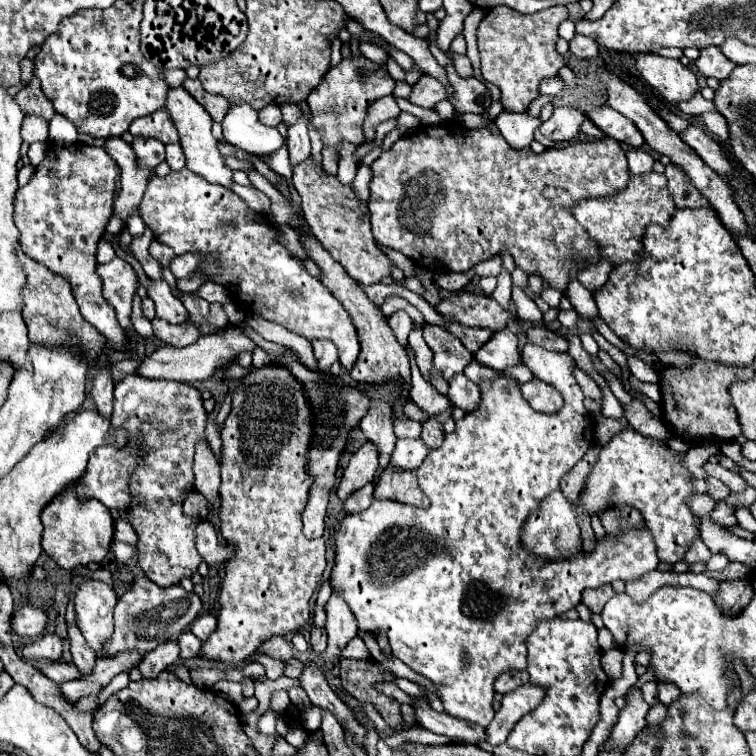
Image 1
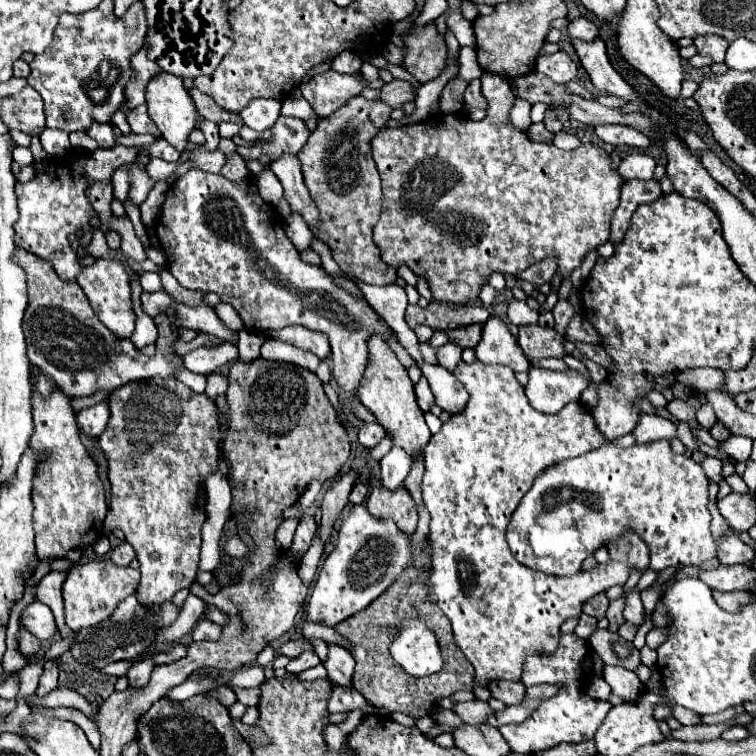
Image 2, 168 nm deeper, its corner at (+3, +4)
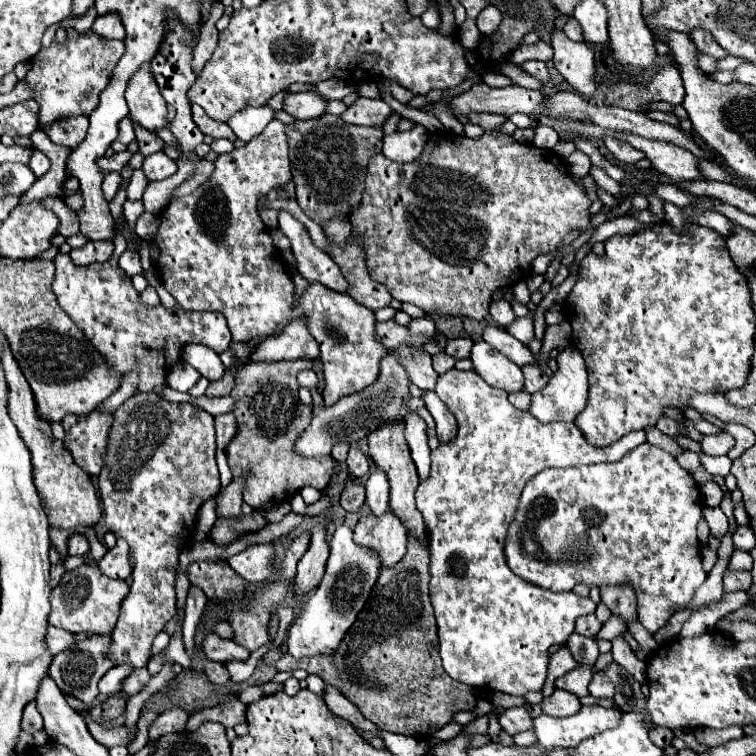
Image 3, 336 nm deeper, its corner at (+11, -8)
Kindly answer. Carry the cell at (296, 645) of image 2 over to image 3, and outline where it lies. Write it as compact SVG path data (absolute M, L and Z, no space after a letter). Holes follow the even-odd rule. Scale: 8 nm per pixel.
M409 534L407 554L397 564L393 564L393 568L381 570L365 608L359 612L355 624L349 628L339 648L329 656L309 656L305 660L293 660L293 656L289 656L287 652L275 662L275 668L279 672L303 668L311 674L319 674L327 684L337 686L359 708L359 712L381 730L405 734L411 738L423 738L423 740L433 736L439 728L451 722L455 712L473 710L477 700L467 684L461 684L451 676L447 676L447 672L441 666L437 624L427 592L429 578L431 578L429 548L421 544L417 536Z

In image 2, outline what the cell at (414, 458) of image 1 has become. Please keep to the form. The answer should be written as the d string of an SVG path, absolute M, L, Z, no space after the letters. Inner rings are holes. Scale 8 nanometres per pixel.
M391 448L389 454L385 454L381 458L379 464L381 464L381 482L383 482L383 486L389 488L389 490L397 490L397 488L403 486L403 480L407 478L413 460L401 448Z

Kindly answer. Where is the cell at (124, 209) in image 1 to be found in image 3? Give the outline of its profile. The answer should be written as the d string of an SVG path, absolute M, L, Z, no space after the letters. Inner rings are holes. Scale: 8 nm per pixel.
M85 116L65 118L65 120L59 120L57 124L53 124L49 128L47 136L55 144L63 144L67 148L77 148L81 144L81 140L85 140L87 128L89 128L89 120Z

